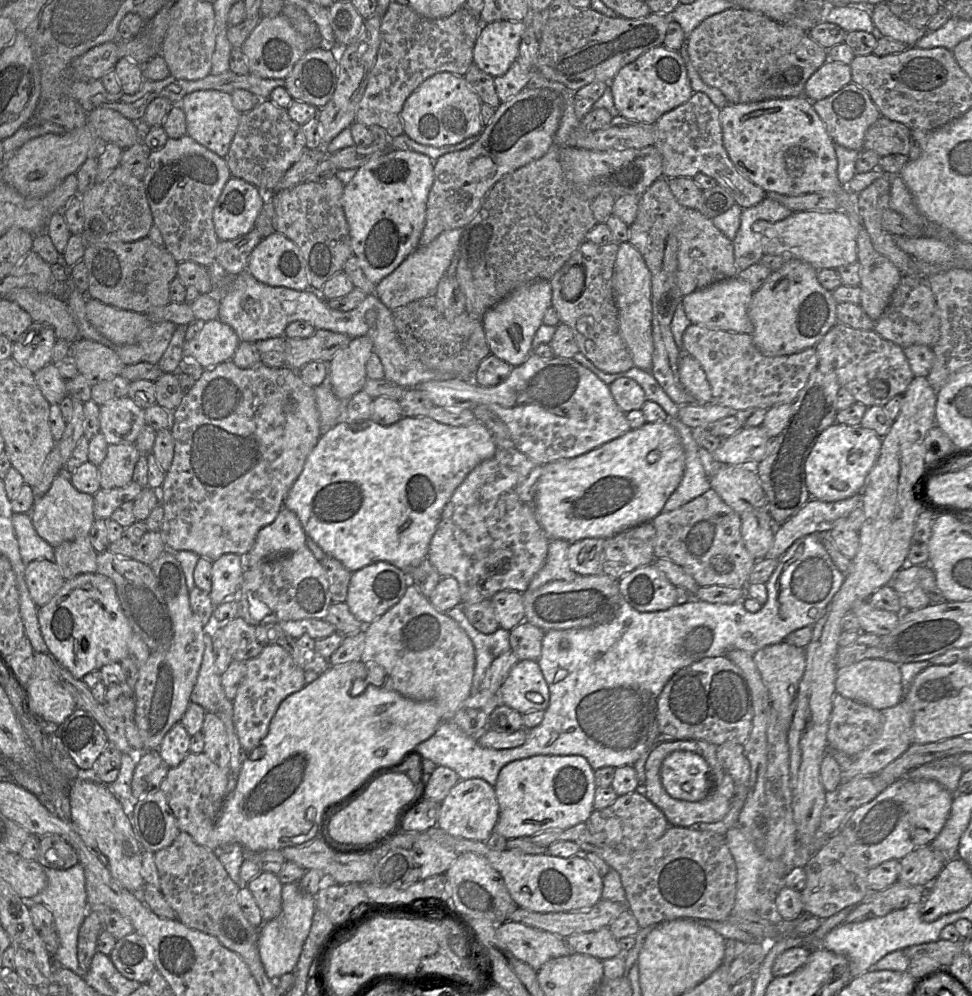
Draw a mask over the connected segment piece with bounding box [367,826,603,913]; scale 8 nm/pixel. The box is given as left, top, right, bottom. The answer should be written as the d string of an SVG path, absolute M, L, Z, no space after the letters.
M437 826L429 828L425 832L405 831L405 833L371 850L367 854L372 855L372 857L375 859L375 865L376 865L377 862L391 850L397 848L411 850L414 842L418 839L420 833L426 833L426 835L428 835L432 840L436 841L441 846L449 850L453 850L458 854L472 852L485 857L490 862L492 867L495 870L497 870L503 877L505 885L512 899L517 903L518 907L521 907L523 909L530 910L533 912L540 912L540 913L586 910L594 906L597 902L599 902L602 899L603 877L598 874L598 872L594 869L591 863L585 858L584 854L576 854L568 858L563 858L563 857L551 856L547 853L526 854L521 851L510 851L507 849L502 851L496 851L490 849L486 844L486 842L469 840L462 837L452 836Z

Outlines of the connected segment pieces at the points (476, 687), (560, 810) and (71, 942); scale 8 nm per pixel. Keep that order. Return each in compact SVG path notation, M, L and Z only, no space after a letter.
M462 606L454 607L446 612L466 632L475 650L475 673L471 694L480 691L481 682L492 661L501 654L510 651L510 631L499 627L491 634L483 634L475 629L468 621Z
M537 755L506 764L499 772L494 791L499 817L494 831L508 839L531 837L546 830L563 830L586 822L594 810L594 770L580 755Z
M80 863L66 870L44 867L47 877L46 887L33 899L34 903L46 906L53 915L54 928L59 937L59 948L53 955L55 964L78 974L79 963L77 957L78 933L89 906L87 903L84 869Z

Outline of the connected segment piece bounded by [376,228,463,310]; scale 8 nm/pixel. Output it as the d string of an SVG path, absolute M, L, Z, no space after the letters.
M463 228L442 232L430 244L418 246L391 274L376 285L376 295L390 310L410 302L435 295L436 288L445 275L454 254L459 250Z

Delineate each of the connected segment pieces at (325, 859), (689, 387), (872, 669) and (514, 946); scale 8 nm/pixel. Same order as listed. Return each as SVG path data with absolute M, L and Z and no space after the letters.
M317 839L304 848L288 846L280 851L287 861L297 863L304 870L324 870L331 863L334 856L324 839Z
M683 353L679 360L678 372L684 389L695 399L696 403L713 403L710 384L696 359Z
M864 659L847 667L837 669L836 693L859 701L877 710L893 707L903 700L903 687L899 664L885 659Z
M510 920L497 926L497 938L517 959L536 971L550 959L574 953L565 938Z

